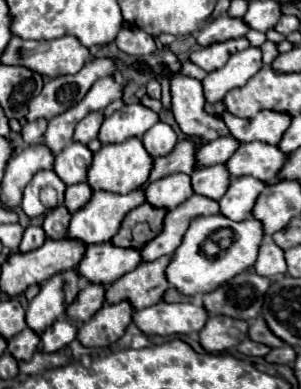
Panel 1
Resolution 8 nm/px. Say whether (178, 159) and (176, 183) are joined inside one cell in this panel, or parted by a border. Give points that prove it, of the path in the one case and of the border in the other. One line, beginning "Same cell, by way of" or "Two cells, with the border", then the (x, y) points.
Two cells, with the border (145, 191), (147, 189), (147, 186), (149, 186), (151, 182), (156, 182), (158, 179), (165, 178), (166, 175), (178, 174), (179, 172), (190, 175)

